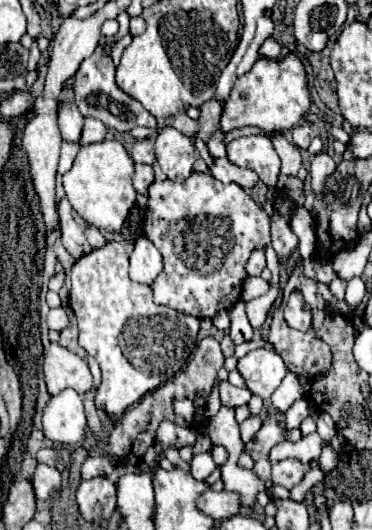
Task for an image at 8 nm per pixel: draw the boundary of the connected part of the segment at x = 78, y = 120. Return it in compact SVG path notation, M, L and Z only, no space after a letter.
M72 88L62 90L62 94L60 94L58 124L60 124L60 134L62 134L64 140L80 144L84 116L78 112L78 108L74 104L74 92L72 92Z

